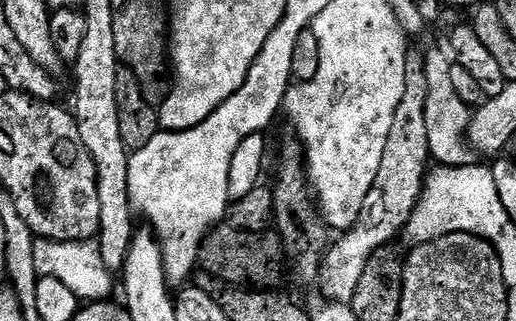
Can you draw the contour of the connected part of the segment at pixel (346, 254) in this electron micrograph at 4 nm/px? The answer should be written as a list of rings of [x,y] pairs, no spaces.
[[[407,54],[404,97],[400,97],[400,105],[396,105],[392,129],[388,129],[388,141],[384,141],[384,157],[380,157],[380,169],[376,169],[376,181],[372,181],[372,189],[368,189],[364,205],[354,224],[347,231],[341,232],[335,243],[333,240],[332,246],[322,257],[316,286],[322,290],[323,300],[353,304],[356,285],[360,285],[364,265],[368,265],[375,251],[393,244],[390,242],[405,232],[406,223],[418,200],[422,198],[424,184],[428,179],[426,162],[431,162],[432,159],[428,145],[427,97],[428,81],[423,56]]]

